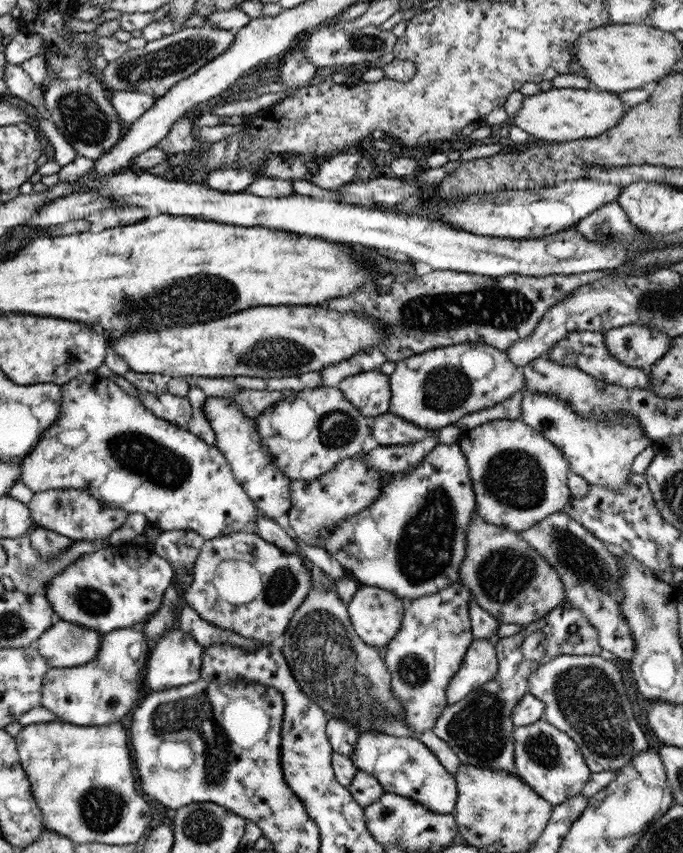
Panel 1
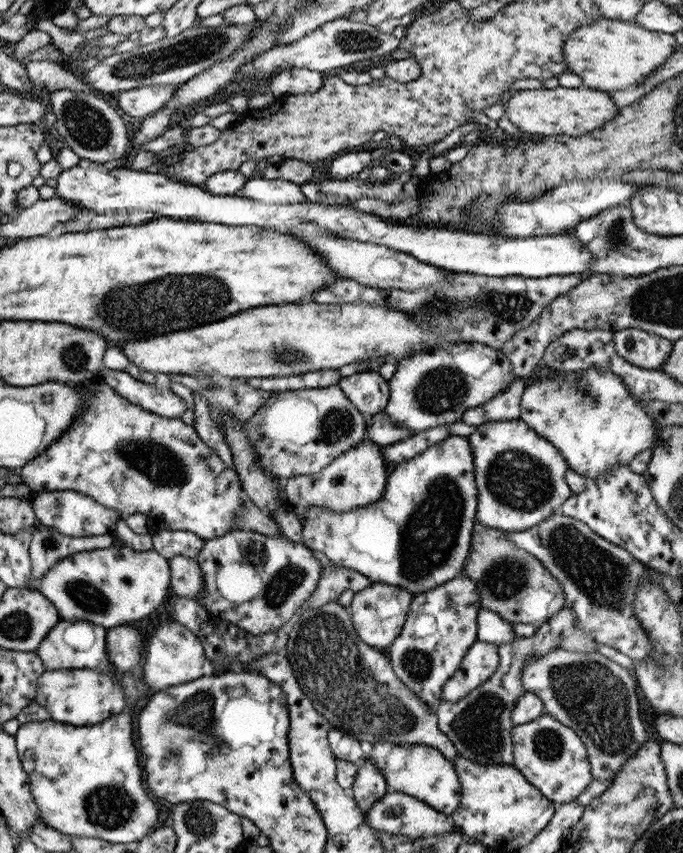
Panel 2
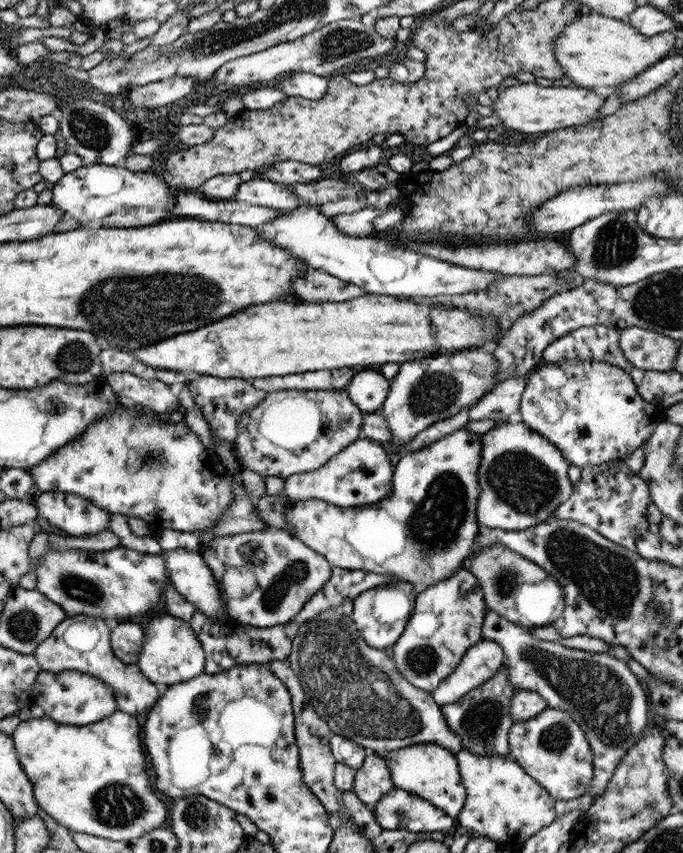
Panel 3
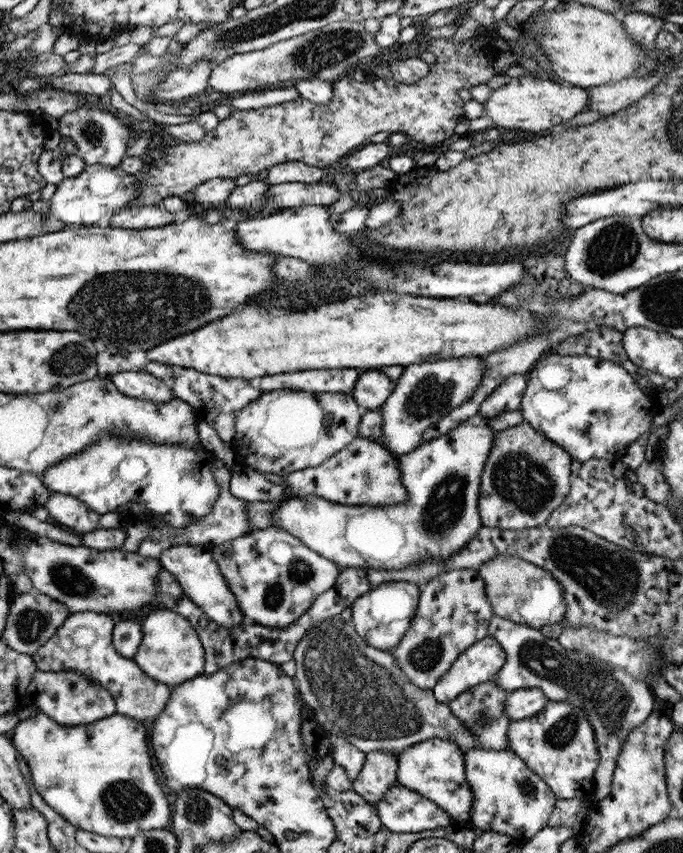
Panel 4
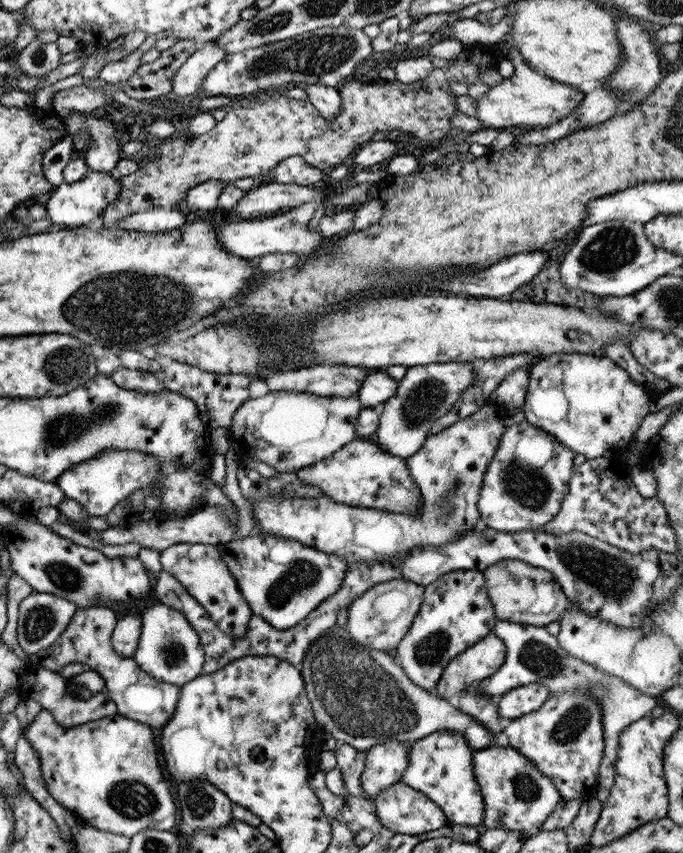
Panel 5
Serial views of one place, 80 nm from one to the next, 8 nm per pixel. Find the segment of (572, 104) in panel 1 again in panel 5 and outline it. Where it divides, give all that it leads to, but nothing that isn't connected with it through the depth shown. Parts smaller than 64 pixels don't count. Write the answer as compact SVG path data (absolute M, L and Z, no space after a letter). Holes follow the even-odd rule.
M519 53L511 54L511 62L514 68L512 75L495 86L489 86L487 93L475 100L475 118L480 120L485 128L501 130L508 128L520 130L535 126L545 128L559 122L579 107L584 94L576 87L536 74L525 65Z

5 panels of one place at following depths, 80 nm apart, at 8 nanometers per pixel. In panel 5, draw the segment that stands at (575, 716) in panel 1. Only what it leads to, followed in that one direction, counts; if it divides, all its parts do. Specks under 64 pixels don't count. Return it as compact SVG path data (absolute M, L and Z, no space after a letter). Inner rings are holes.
M496 619L492 628L492 633L505 645L505 658L501 663L501 666L497 668L491 676L485 677L479 682L470 684L470 689L474 690L474 693L481 693L488 697L498 698L502 694L505 694L508 690L511 690L517 686L523 686L531 684L532 682L538 682L542 684L547 690L548 694L563 694L568 690L586 690L590 693L590 697L594 698L596 702L599 702L601 707L600 723L604 734L602 757L599 768L597 768L597 774L595 776L595 798L603 802L609 795L610 788L614 779L614 760L616 757L617 741L619 733L632 722L643 718L647 715L657 704L655 697L643 694L638 690L635 690L633 686L623 682L619 677L612 674L605 673L602 670L596 669L594 666L588 665L586 662L579 660L578 658L569 656L556 641L556 638L549 635L545 631L544 627L536 627L531 625L517 624L514 622L507 622Z

